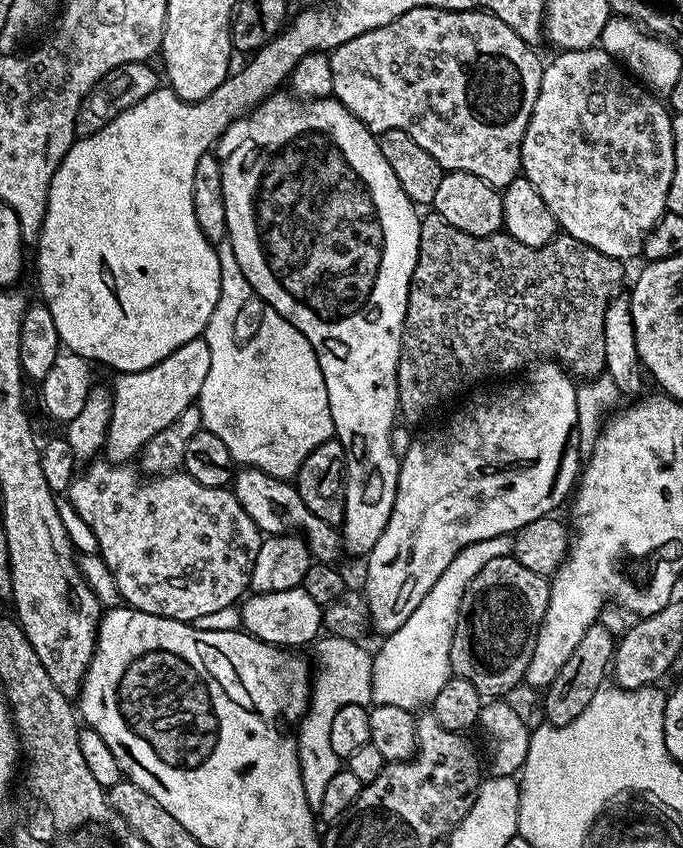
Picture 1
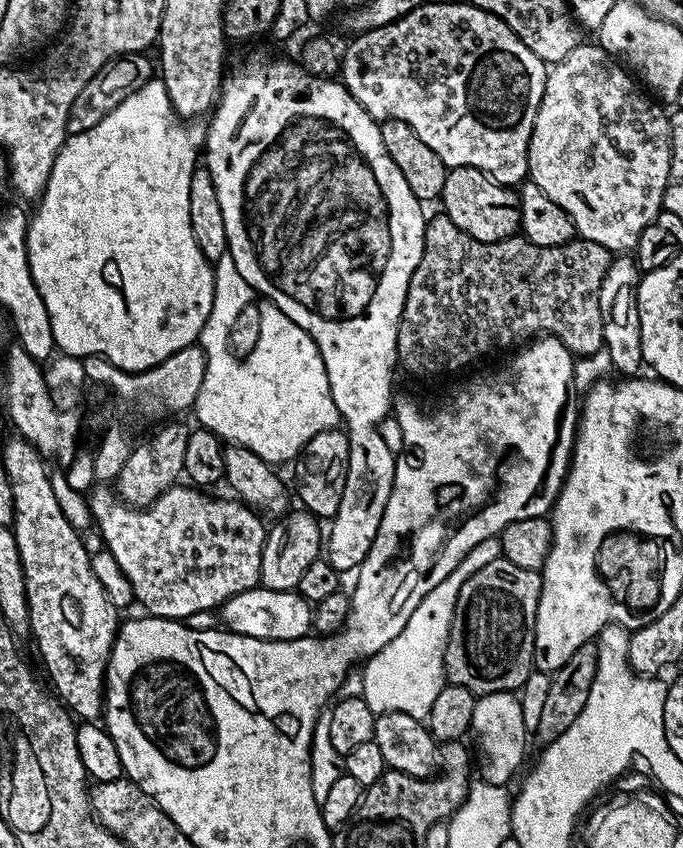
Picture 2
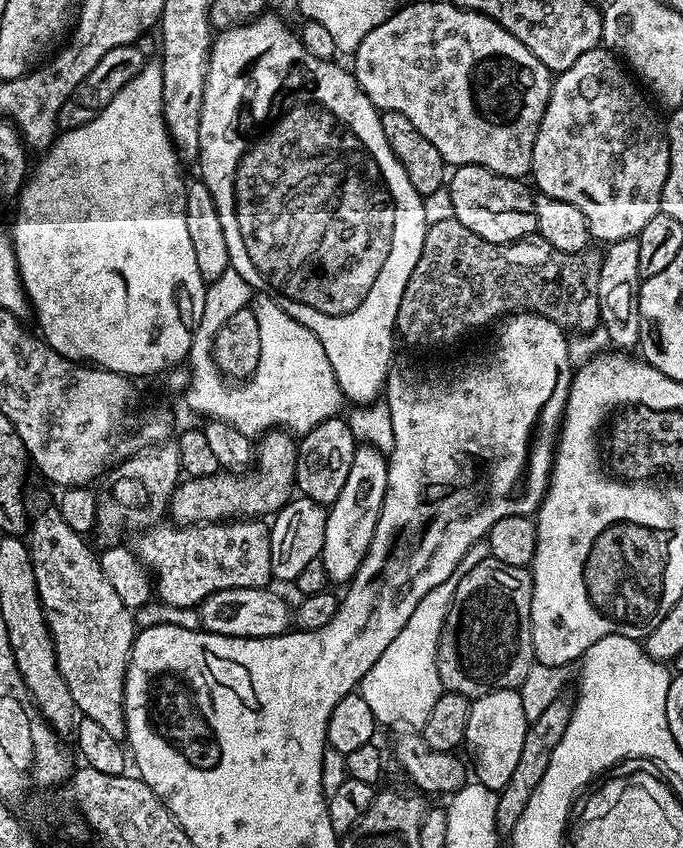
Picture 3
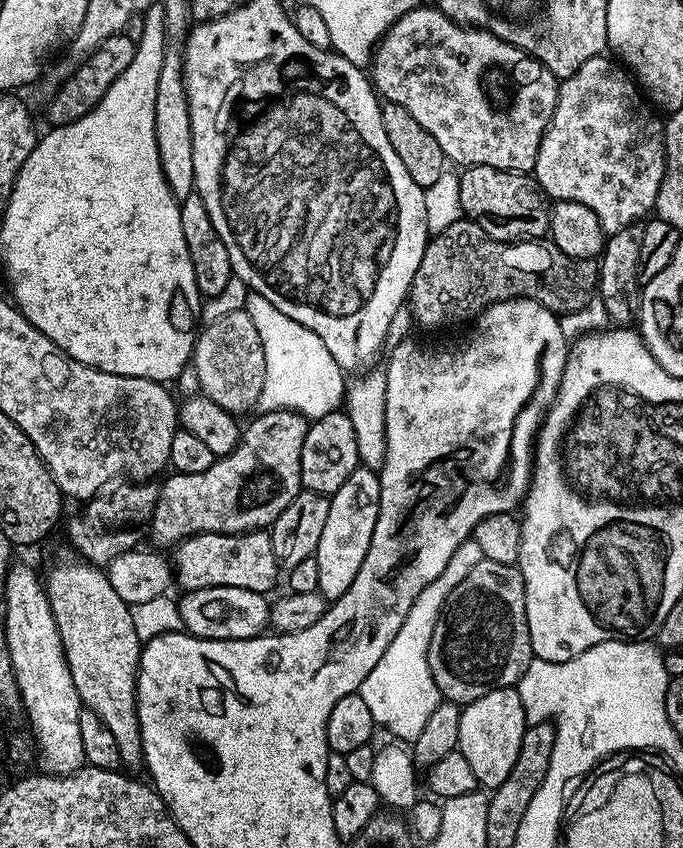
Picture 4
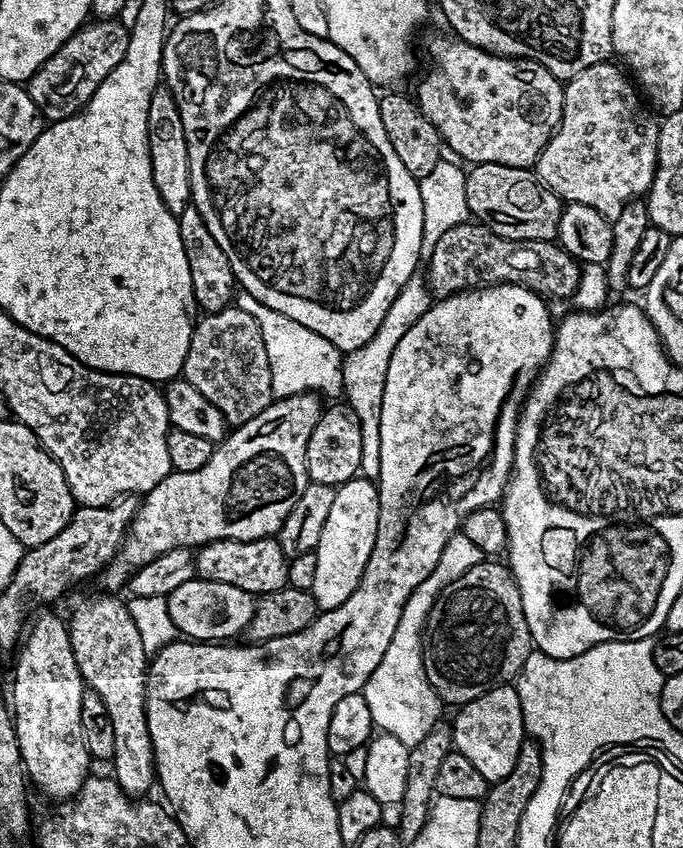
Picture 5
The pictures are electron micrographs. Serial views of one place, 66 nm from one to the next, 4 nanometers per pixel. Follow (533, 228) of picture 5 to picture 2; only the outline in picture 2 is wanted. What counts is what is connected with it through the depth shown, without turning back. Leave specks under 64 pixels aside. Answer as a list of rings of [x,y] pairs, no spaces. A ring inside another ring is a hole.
[[[473,168],[451,169],[446,178],[446,186],[442,186],[439,203],[444,204],[444,208],[442,208],[443,215],[448,216],[450,222],[454,222],[454,226],[458,226],[458,230],[470,234],[470,238],[474,238],[478,242],[506,240],[515,237],[520,228],[519,195],[509,185],[498,184],[491,180],[482,170],[474,170]]]

